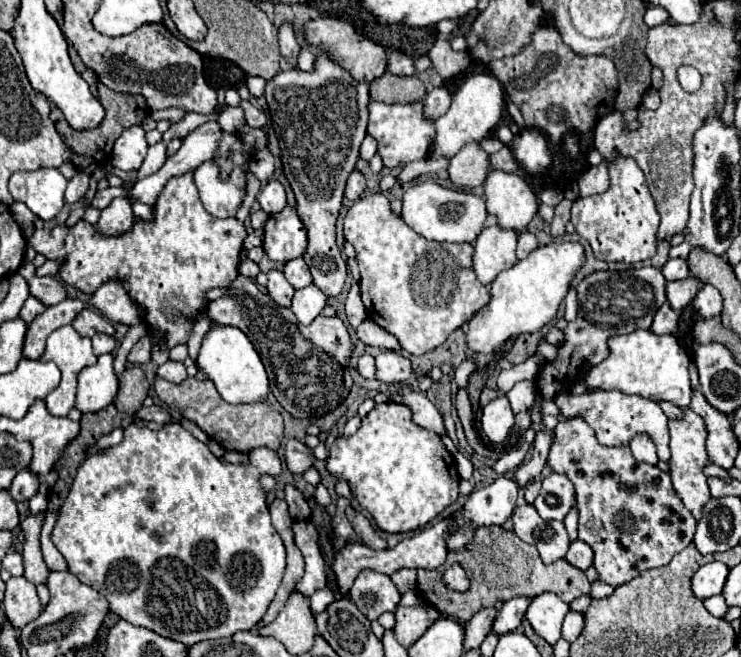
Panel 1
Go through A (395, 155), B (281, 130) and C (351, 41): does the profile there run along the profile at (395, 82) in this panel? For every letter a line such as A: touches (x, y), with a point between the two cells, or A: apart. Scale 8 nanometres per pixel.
A: touches (396, 102)
B: touches (368, 93)
C: touches (377, 77)

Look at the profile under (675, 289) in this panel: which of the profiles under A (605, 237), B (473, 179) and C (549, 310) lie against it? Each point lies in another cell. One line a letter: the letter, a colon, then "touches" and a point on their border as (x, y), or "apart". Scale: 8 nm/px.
A: apart
B: apart
C: apart

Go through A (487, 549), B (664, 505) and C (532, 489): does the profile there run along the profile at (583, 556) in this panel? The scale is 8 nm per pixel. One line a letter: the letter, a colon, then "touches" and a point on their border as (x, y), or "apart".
A: touches (573, 565)
B: touches (589, 547)
C: apart

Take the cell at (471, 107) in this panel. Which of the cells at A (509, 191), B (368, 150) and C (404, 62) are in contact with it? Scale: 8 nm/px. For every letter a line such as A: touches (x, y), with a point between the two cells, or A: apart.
A: apart
B: apart
C: apart

